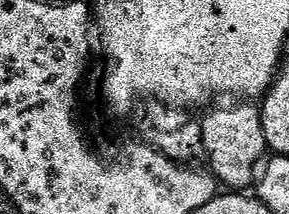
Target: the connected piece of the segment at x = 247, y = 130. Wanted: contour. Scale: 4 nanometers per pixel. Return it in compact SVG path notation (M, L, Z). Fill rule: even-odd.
M226 103L223 109L211 108L207 117L201 118L202 122L202 142L204 143L205 164L210 164L209 170L213 173L219 186L225 187L230 191L246 191L255 184L256 174L263 164L264 158L268 153L266 136L264 135L264 123L259 106L254 103Z

